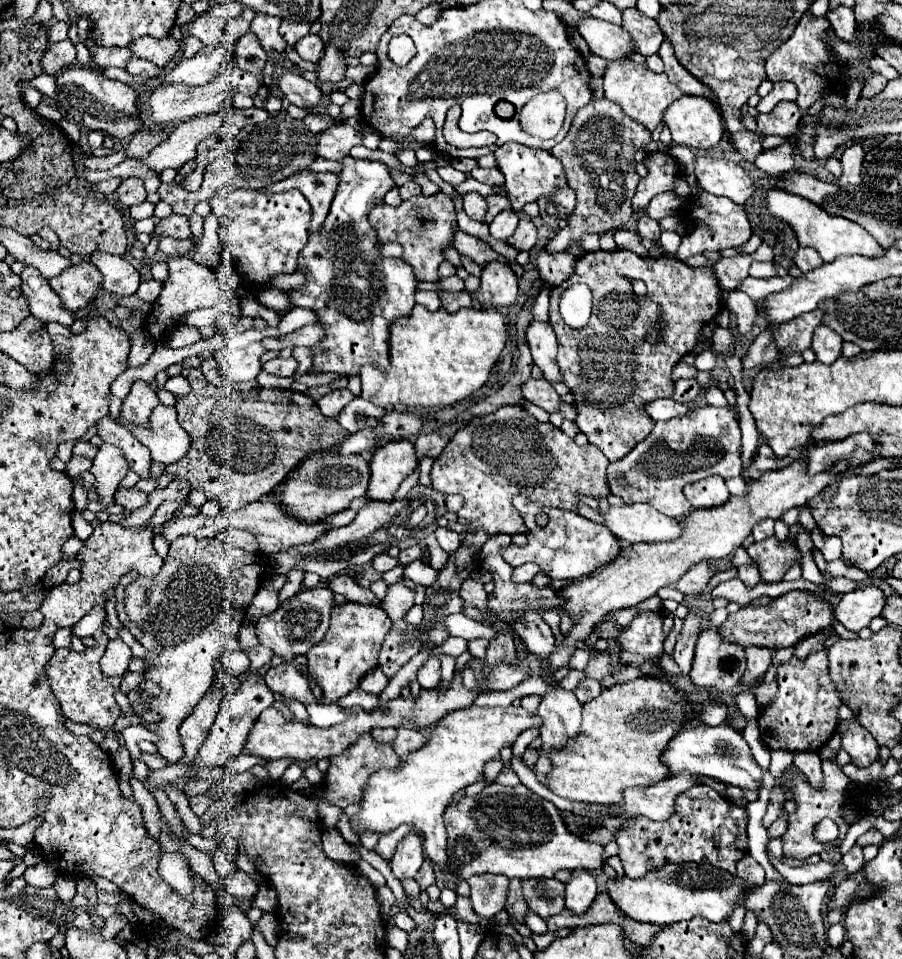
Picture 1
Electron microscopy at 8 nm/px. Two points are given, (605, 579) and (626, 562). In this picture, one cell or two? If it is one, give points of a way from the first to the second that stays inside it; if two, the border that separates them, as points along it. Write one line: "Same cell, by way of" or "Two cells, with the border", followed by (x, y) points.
Same cell, by way of (617, 573)

